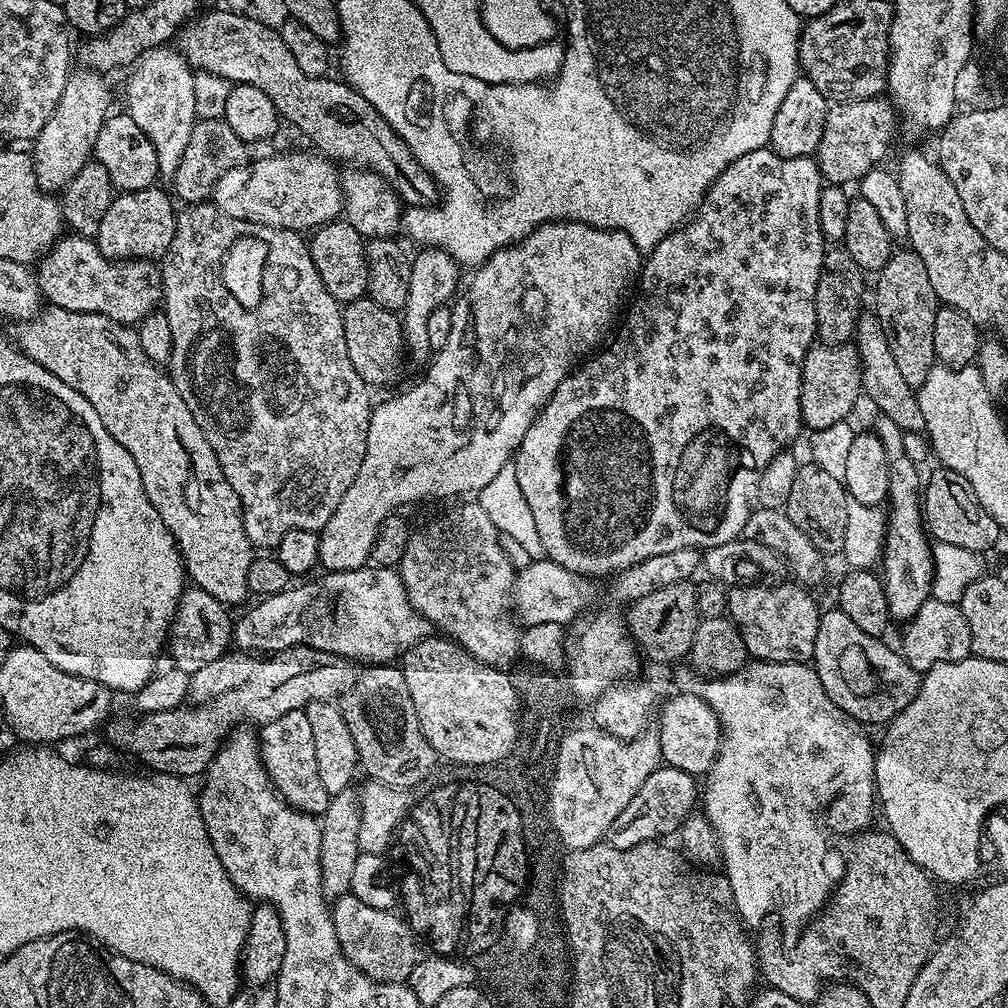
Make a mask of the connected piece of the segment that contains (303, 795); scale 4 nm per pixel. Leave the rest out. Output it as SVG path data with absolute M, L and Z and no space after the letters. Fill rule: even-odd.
M307 711L282 714L282 718L271 720L259 729L260 758L272 783L295 807L313 814L323 814L328 809L330 793L324 789L316 769L314 754L314 734L310 730ZM298 726L304 726L306 732L300 732Z

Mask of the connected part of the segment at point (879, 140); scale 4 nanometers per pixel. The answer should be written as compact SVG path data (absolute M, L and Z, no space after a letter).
M875 96L874 98L866 98L865 100L842 100L833 103L829 107L828 113L826 114L826 126L822 126L822 142L818 142L818 150L814 157L817 164L820 166L820 175L823 177L828 184L839 184L841 186L848 186L848 183L858 182L861 180L872 168L883 165L884 155L888 152L888 147L892 144L892 139L896 136L896 124L898 128L898 117L896 115L895 108L892 107L891 99L881 98L880 96Z

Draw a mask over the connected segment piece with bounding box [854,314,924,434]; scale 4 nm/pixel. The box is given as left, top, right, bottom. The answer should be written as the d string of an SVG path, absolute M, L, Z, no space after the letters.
M864 314L857 320L854 343L860 352L862 392L867 399L868 396L872 399L872 404L876 407L875 411L896 422L904 434L909 434L909 432L923 433L924 419L917 393L898 371L898 365L894 363L894 354L890 354L890 342L886 342L886 334L876 315Z

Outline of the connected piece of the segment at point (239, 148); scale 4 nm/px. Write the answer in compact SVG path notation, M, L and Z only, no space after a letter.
M222 118L197 119L190 142L182 154L182 162L174 175L177 192L175 195L180 195L185 205L207 201L222 174L253 159L254 152L248 148L251 148L249 141L238 138L238 134L234 134L232 127Z

